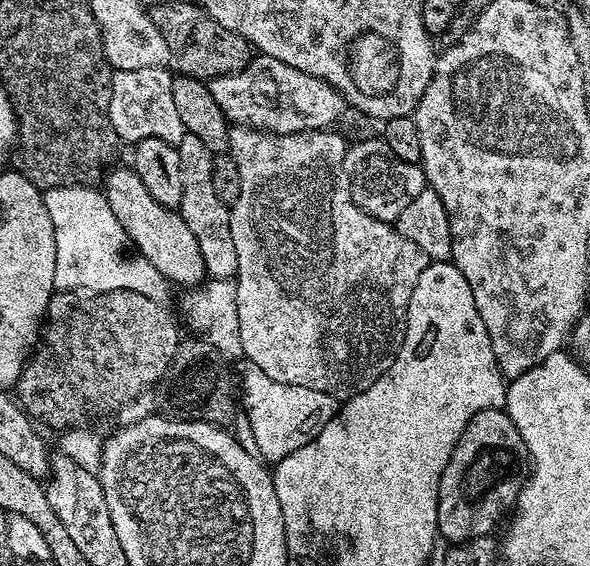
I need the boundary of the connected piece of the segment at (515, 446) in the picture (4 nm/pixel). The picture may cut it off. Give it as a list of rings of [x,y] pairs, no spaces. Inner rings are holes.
[[[496,406],[483,409],[467,421],[439,481],[437,494],[437,533],[449,545],[464,545],[471,539],[485,539],[496,529],[504,517],[505,511],[512,512],[517,505],[521,488],[525,486],[527,468],[531,460],[529,450],[508,411]]]

